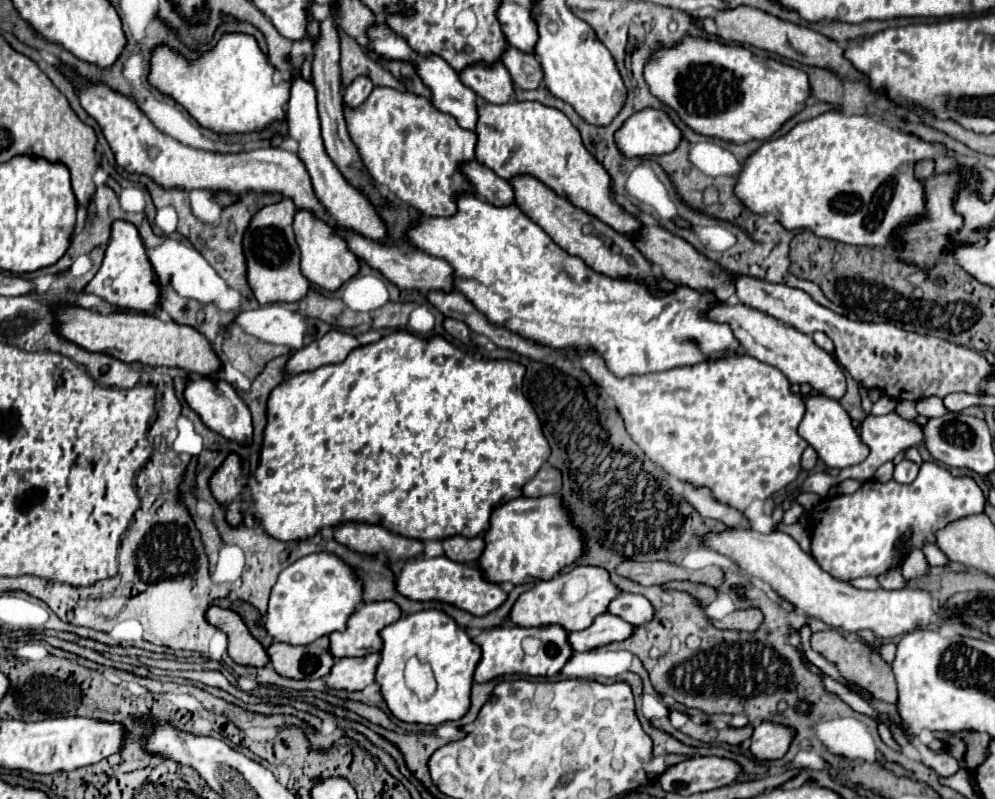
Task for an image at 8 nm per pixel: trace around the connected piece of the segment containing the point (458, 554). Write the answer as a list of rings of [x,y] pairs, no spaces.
[[[452,536],[442,540],[444,544],[444,552],[450,560],[454,562],[476,562],[484,550],[484,538],[476,536],[476,538],[464,538],[464,536]]]

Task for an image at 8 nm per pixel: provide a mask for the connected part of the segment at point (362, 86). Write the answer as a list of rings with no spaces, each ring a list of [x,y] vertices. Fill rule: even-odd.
[[[358,76],[350,86],[346,86],[346,92],[344,92],[344,102],[352,108],[360,106],[372,92],[374,84],[372,80],[368,80],[368,76]]]

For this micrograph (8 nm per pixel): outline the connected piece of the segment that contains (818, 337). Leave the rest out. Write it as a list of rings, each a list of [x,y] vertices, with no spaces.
[[[815,332],[813,340],[820,348],[822,348],[822,350],[824,350],[824,352],[828,352],[830,356],[834,356],[834,344],[832,344],[832,340],[830,340],[824,332]]]

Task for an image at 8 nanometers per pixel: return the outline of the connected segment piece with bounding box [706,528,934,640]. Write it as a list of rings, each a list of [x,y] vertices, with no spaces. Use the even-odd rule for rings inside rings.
[[[726,530],[706,534],[706,548],[728,556],[746,574],[770,584],[782,598],[792,602],[804,614],[826,622],[832,628],[846,632],[872,630],[882,640],[904,636],[916,628],[926,628],[934,614],[932,596],[926,590],[902,588],[902,590],[858,590],[848,582],[840,582],[824,572],[810,554],[806,554],[798,542],[784,532],[760,534],[754,530]]]

